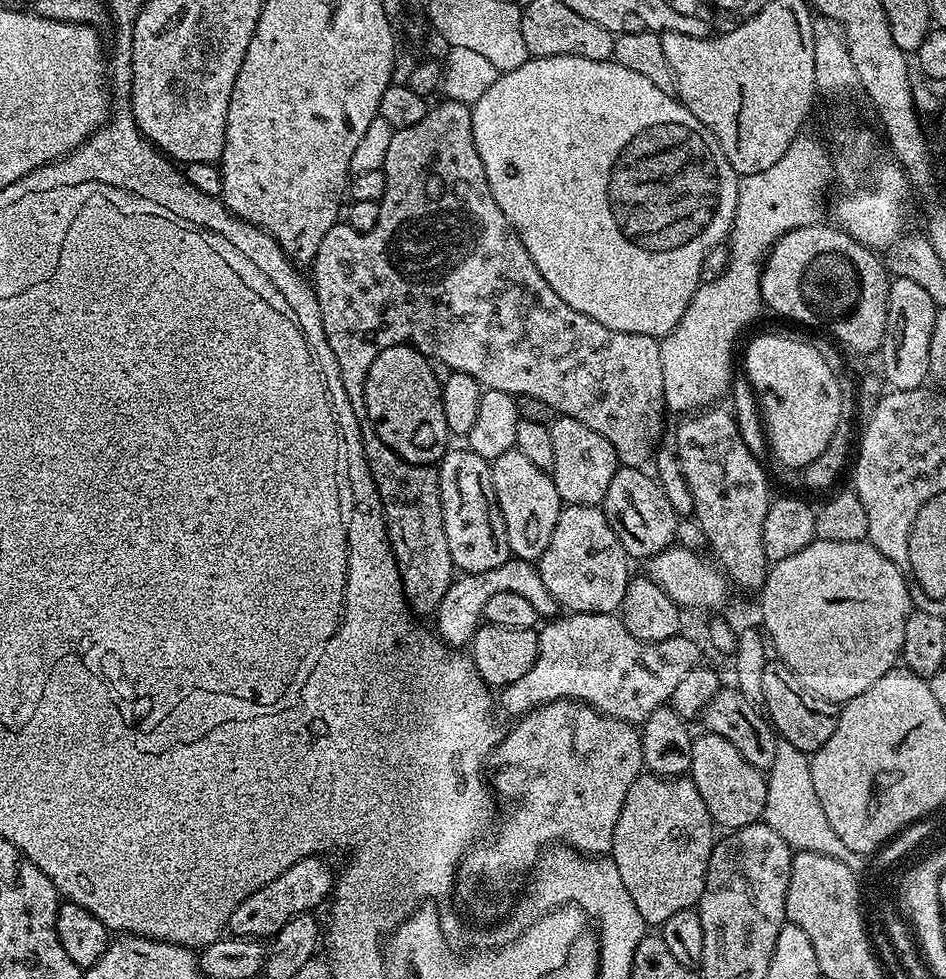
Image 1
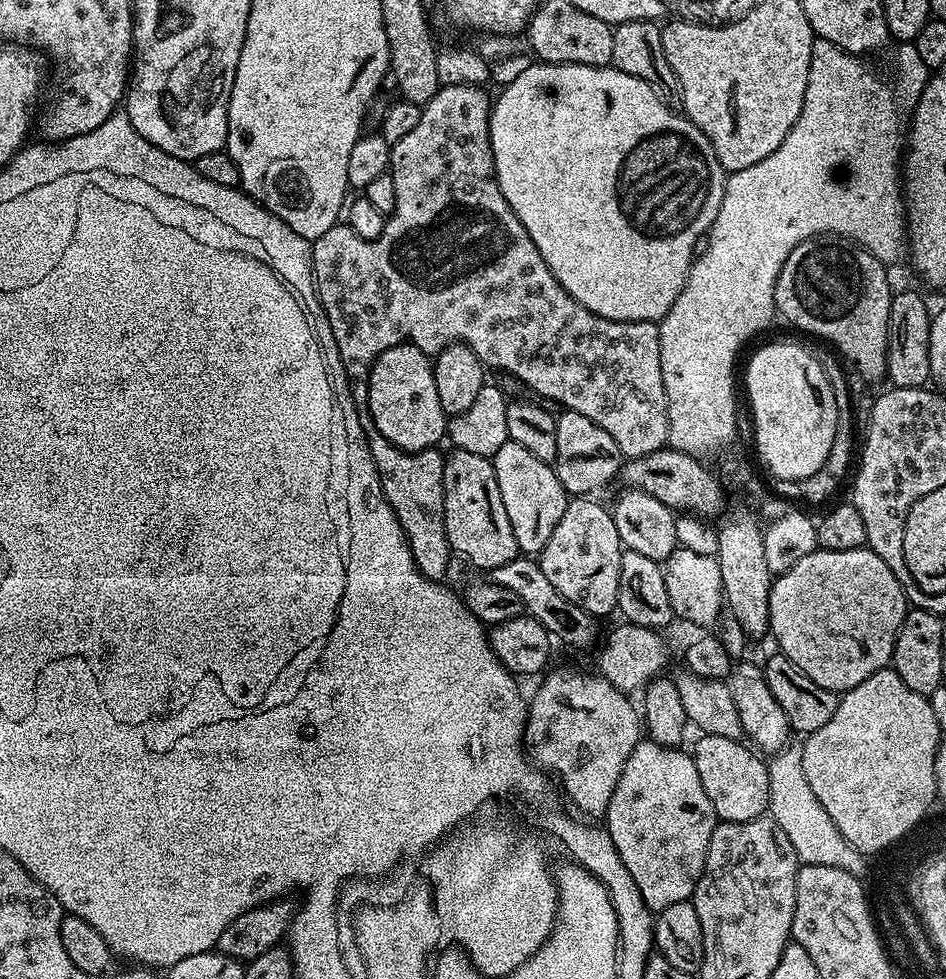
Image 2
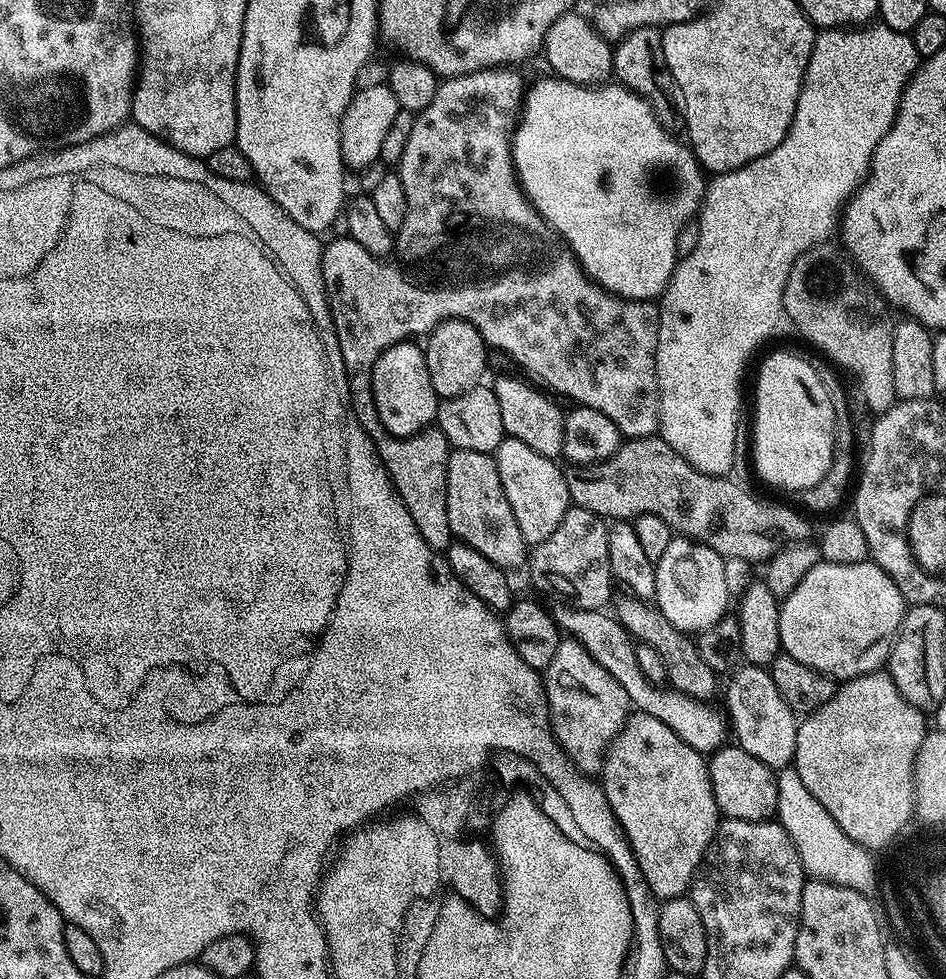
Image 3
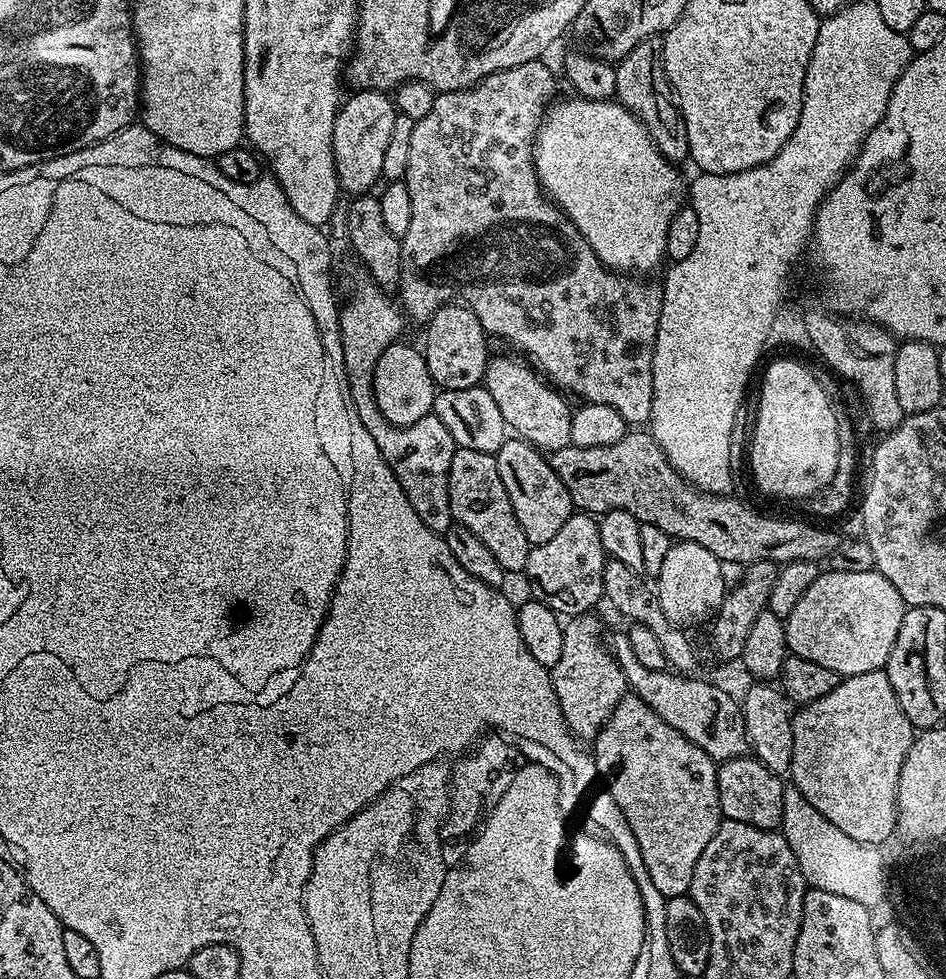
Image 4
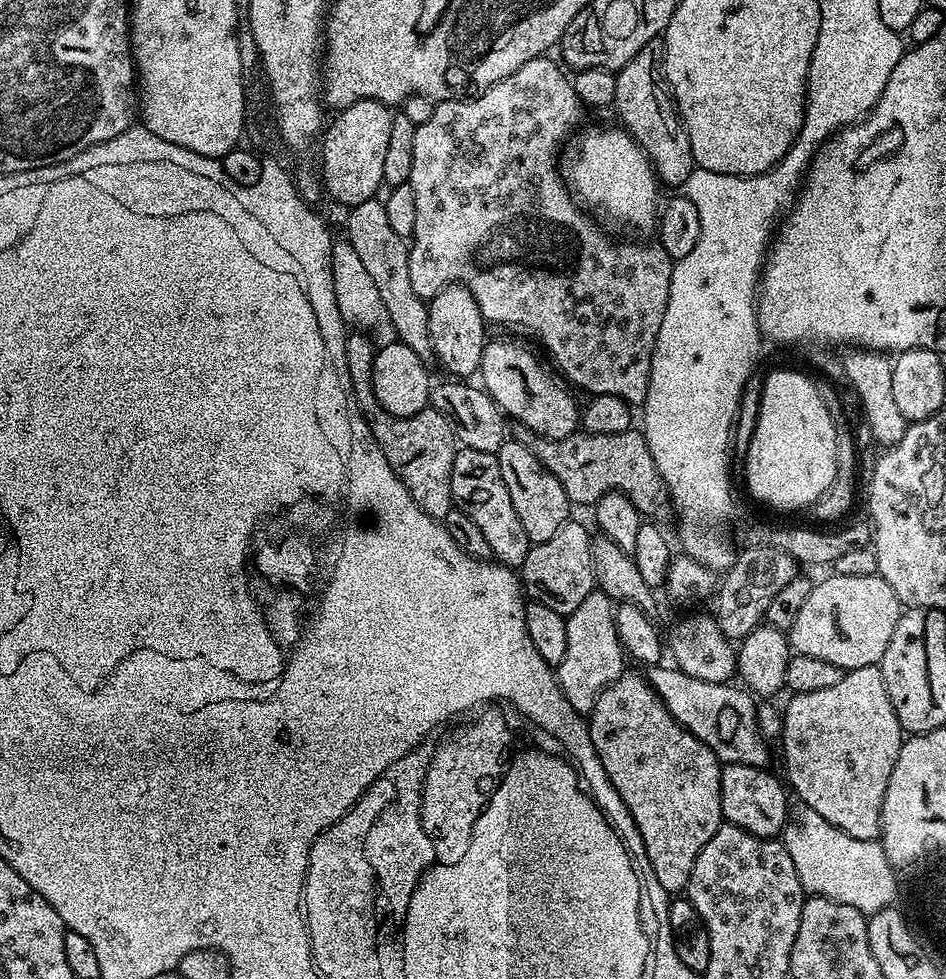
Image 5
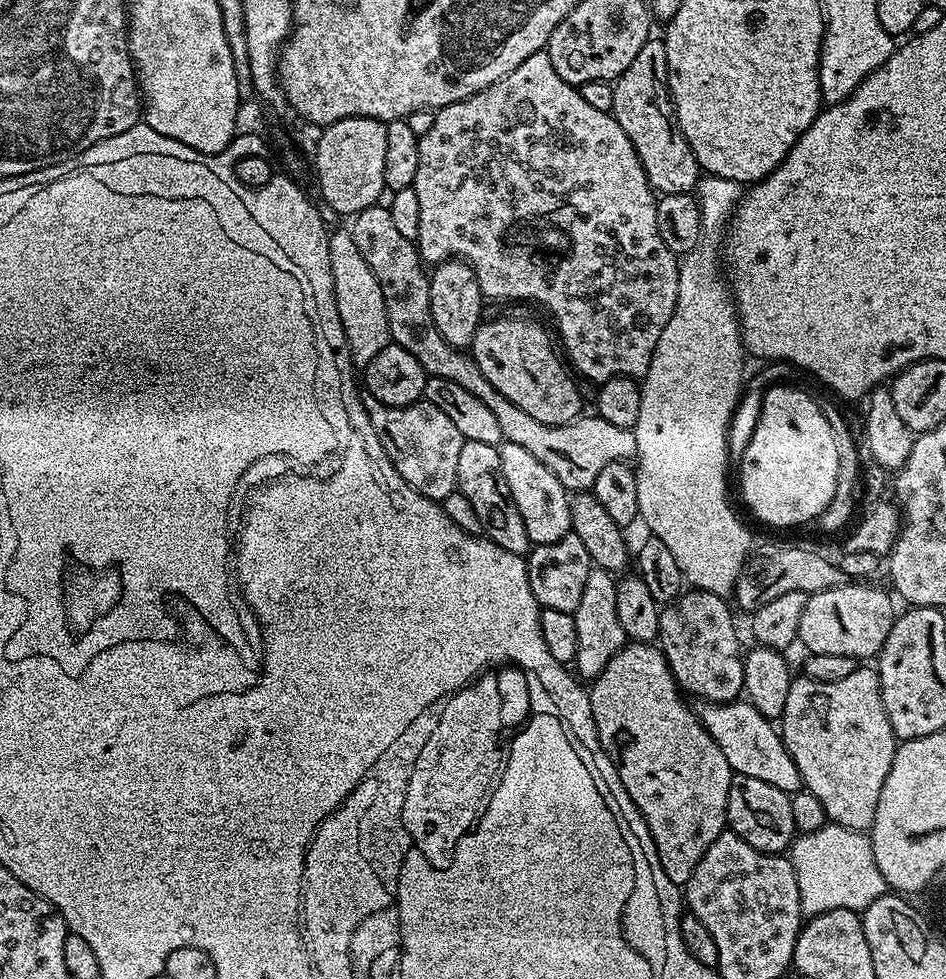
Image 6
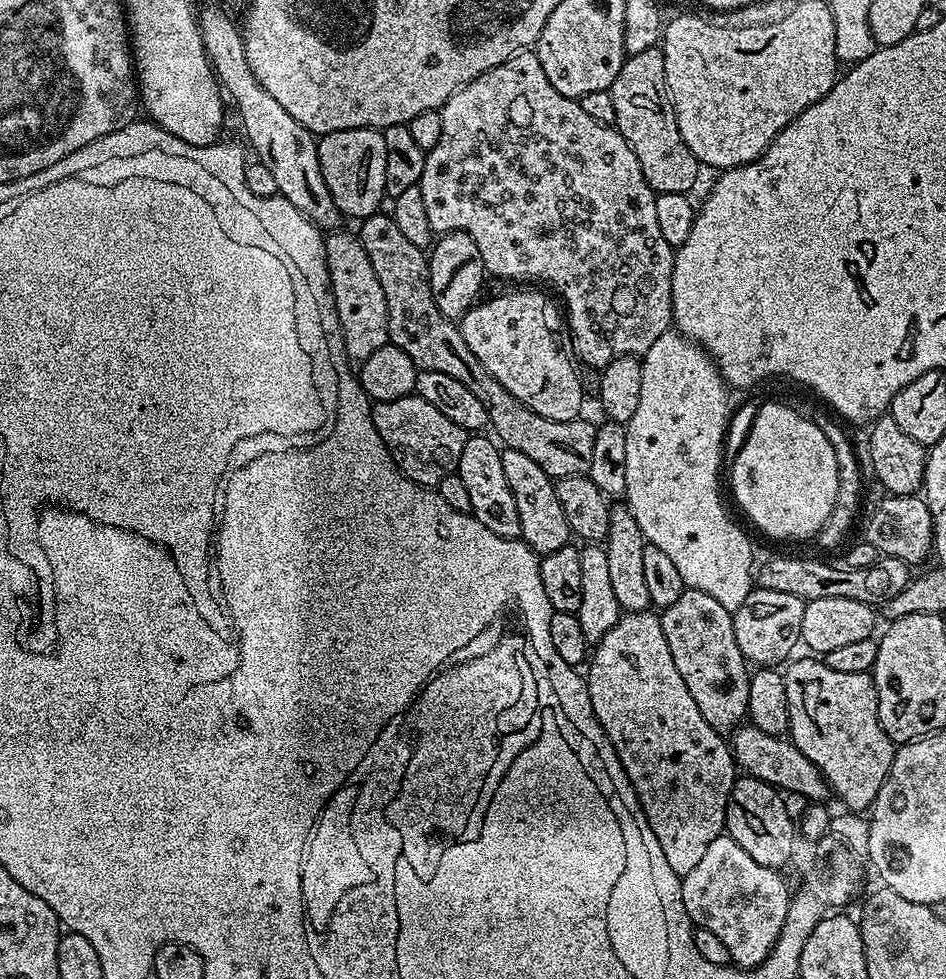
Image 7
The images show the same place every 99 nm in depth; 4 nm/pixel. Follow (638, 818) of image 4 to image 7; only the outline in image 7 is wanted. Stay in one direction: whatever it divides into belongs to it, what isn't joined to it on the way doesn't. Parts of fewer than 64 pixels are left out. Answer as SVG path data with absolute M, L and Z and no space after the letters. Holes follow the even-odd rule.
M655 611L624 612L620 621L595 645L587 668L588 693L590 694L590 706L594 706L595 723L604 727L603 735L616 748L620 764L626 770L636 796L640 799L640 809L644 812L650 829L654 830L654 837L658 838L663 853L666 854L666 862L670 862L670 870L674 870L674 874L683 878L686 874L690 874L690 870L694 870L694 866L698 866L698 862L702 862L706 849L710 847L710 842L714 842L714 838L718 838L725 831L726 806L730 798L730 790L738 779L738 765L736 757L732 755L729 741L715 728L712 728L710 722L702 718L702 710L698 710L694 698L690 698L690 690L686 690L686 682L682 682L682 674L678 674L677 668L674 667L674 658L670 658L670 646L666 646L666 634L662 634L660 618Z

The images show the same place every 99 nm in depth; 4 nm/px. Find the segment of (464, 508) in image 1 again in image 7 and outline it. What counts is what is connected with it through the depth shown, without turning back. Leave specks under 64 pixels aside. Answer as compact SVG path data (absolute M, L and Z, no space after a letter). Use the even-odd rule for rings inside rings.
M484 434L469 435L466 446L462 446L462 458L458 462L456 472L462 478L466 491L470 493L471 513L502 538L517 539L520 536L520 523L518 522L518 506L514 494L510 490L510 482L506 482L506 473L502 471L501 449L495 439L480 436Z

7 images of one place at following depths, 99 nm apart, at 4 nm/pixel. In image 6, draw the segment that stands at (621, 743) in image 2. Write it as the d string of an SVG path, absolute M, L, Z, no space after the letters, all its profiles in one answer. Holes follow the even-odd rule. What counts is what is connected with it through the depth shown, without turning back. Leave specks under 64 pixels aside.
M593 567L592 573L586 578L586 586L582 586L582 602L578 602L574 613L578 626L578 652L574 672L581 681L595 680L598 674L602 674L602 670L606 670L606 662L610 662L610 658L614 658L614 654L618 654L618 650L626 643L616 609L617 583L617 577L613 573Z

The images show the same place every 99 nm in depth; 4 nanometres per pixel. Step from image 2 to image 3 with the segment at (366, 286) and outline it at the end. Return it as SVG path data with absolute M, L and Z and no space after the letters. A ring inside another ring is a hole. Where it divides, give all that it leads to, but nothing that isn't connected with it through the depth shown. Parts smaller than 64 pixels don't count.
M508 66L483 68L481 72L471 72L470 74L441 79L436 86L434 102L430 102L430 106L426 106L426 110L415 113L414 130L410 130L410 138L406 141L406 150L402 150L402 158L398 165L398 171L402 178L402 190L406 190L406 218L394 234L394 252L395 255L400 255L400 260L381 258L370 254L370 250L366 250L366 246L354 242L351 236L347 234L341 235L341 240L332 240L329 244L327 241L322 248L324 293L328 299L332 325L338 338L338 350L342 354L342 366L346 370L352 409L362 426L362 430L366 430L366 434L375 444L376 452L380 455L380 461L383 462L384 469L388 471L388 476L392 479L392 485L396 487L396 493L399 494L401 502L406 506L406 510L410 510L410 518L414 518L414 526L418 526L418 534L422 534L426 546L433 548L438 553L443 553L454 540L450 530L450 518L446 510L450 445L445 436L438 430L425 430L416 433L415 436L392 436L380 424L380 420L376 416L376 403L372 393L372 367L374 362L378 362L380 355L390 346L411 341L413 338L427 337L428 333L444 320L465 320L470 326L474 326L478 330L478 334L482 334L485 345L489 349L495 350L497 348L498 351L512 356L513 362L525 372L521 373L529 381L543 386L549 393L555 394L557 397L565 396L566 399L572 400L568 402L575 402L577 405L593 408L606 414L606 418L610 418L610 422L614 422L618 426L621 437L655 436L660 427L660 391L656 377L660 309L652 302L621 300L619 297L605 292L599 285L592 283L585 276L580 265L577 264L575 256L557 243L544 219L525 199L512 166L512 148L510 145L514 131L514 117L517 115L525 91L526 84L520 81L520 76L516 70Z

